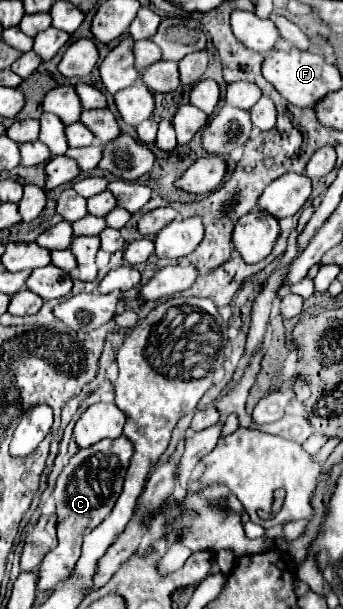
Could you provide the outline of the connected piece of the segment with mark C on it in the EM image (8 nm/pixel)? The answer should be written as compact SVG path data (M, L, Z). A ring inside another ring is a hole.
M120 435L118 439L102 439L96 445L80 449L70 457L68 465L56 479L56 489L52 493L56 501L56 531L58 547L52 549L38 567L38 591L50 591L72 573L78 557L82 539L94 527L98 527L106 515L112 511L124 483L124 475L130 463L134 447L130 439Z

